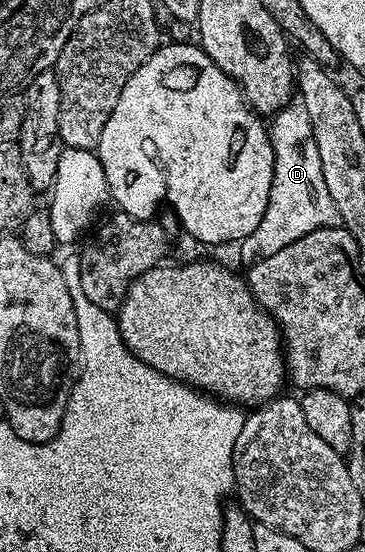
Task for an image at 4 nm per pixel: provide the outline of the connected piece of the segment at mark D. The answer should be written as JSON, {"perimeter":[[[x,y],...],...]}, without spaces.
{"perimeter":[[[293,101],[280,108],[271,116],[270,134],[274,149],[270,201],[262,221],[258,221],[258,229],[238,244],[244,265],[271,257],[278,249],[286,249],[286,245],[298,241],[298,237],[306,237],[306,233],[314,229],[341,226],[338,205],[334,205],[334,197],[330,197],[330,189],[326,189],[326,177],[322,177],[322,161],[318,157],[318,145],[314,145],[314,129],[306,105]]]}

